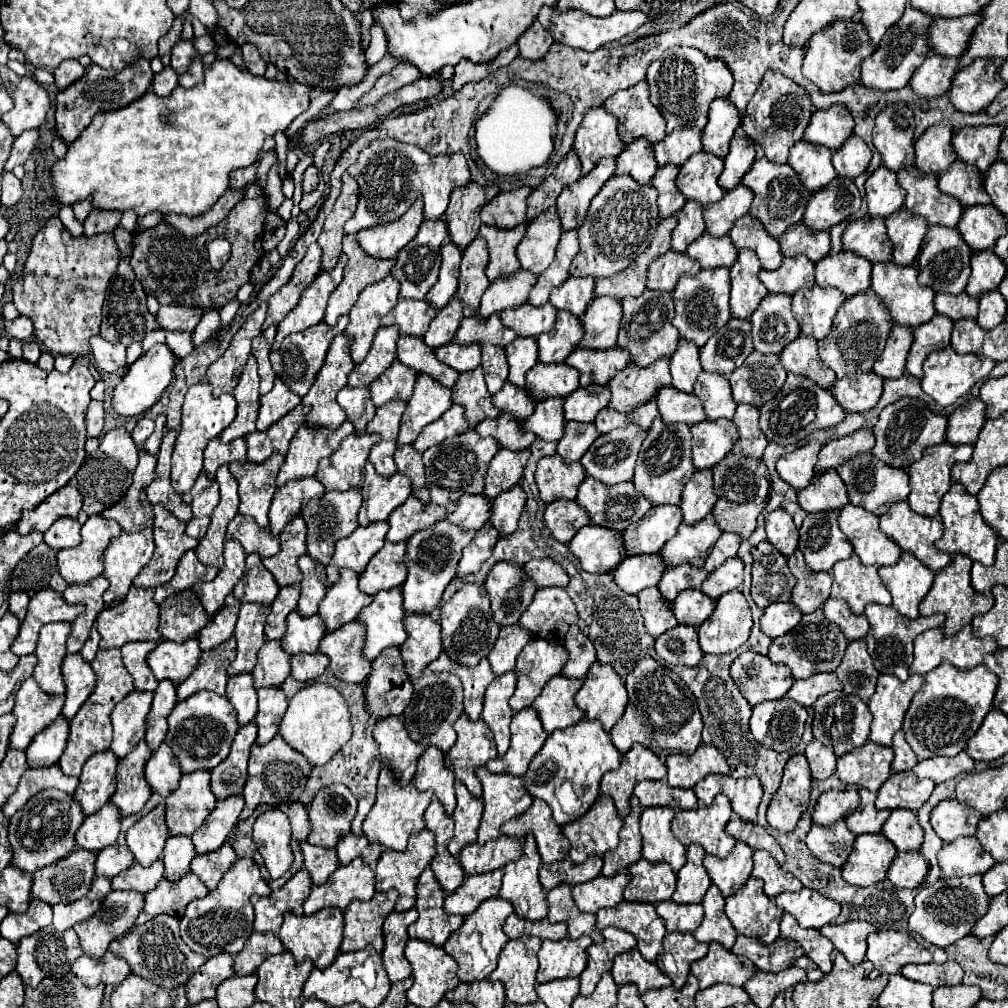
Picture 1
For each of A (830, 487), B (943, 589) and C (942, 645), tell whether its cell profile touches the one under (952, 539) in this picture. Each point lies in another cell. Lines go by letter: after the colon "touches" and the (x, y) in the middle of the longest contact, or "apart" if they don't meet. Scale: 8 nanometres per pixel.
A: apart
B: touches (964, 555)
C: apart

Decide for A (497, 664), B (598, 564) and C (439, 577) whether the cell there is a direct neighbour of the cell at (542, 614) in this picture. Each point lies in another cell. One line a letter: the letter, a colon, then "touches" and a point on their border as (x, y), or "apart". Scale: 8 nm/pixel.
A: touches (525, 630)
B: apart
C: apart

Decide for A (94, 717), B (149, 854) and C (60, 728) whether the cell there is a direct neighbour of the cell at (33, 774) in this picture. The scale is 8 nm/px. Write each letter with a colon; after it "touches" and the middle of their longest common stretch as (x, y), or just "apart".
A: touches (65, 773)
B: apart
C: touches (43, 767)

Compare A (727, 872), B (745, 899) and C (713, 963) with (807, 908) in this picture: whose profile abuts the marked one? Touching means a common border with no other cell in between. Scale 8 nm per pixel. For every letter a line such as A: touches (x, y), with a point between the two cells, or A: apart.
A: apart
B: touches (778, 905)
C: apart

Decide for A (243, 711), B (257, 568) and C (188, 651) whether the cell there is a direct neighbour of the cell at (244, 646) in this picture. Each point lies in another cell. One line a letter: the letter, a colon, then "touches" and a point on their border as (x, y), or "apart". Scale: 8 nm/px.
A: touches (239, 673)
B: touches (255, 604)
C: apart

